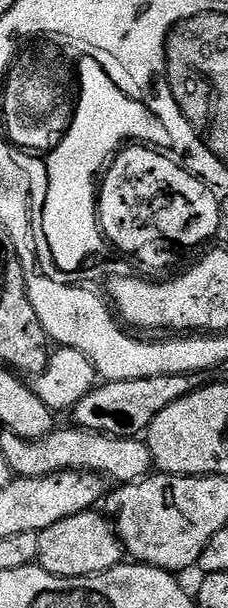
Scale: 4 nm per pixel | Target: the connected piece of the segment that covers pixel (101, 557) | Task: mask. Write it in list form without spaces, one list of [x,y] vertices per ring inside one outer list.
[[[95,509],[82,511],[73,517],[65,517],[57,521],[57,525],[49,525],[49,529],[39,532],[38,566],[45,568],[49,573],[60,575],[63,579],[77,579],[85,575],[99,575],[102,571],[118,567],[124,562],[125,552],[114,526],[97,512]]]

